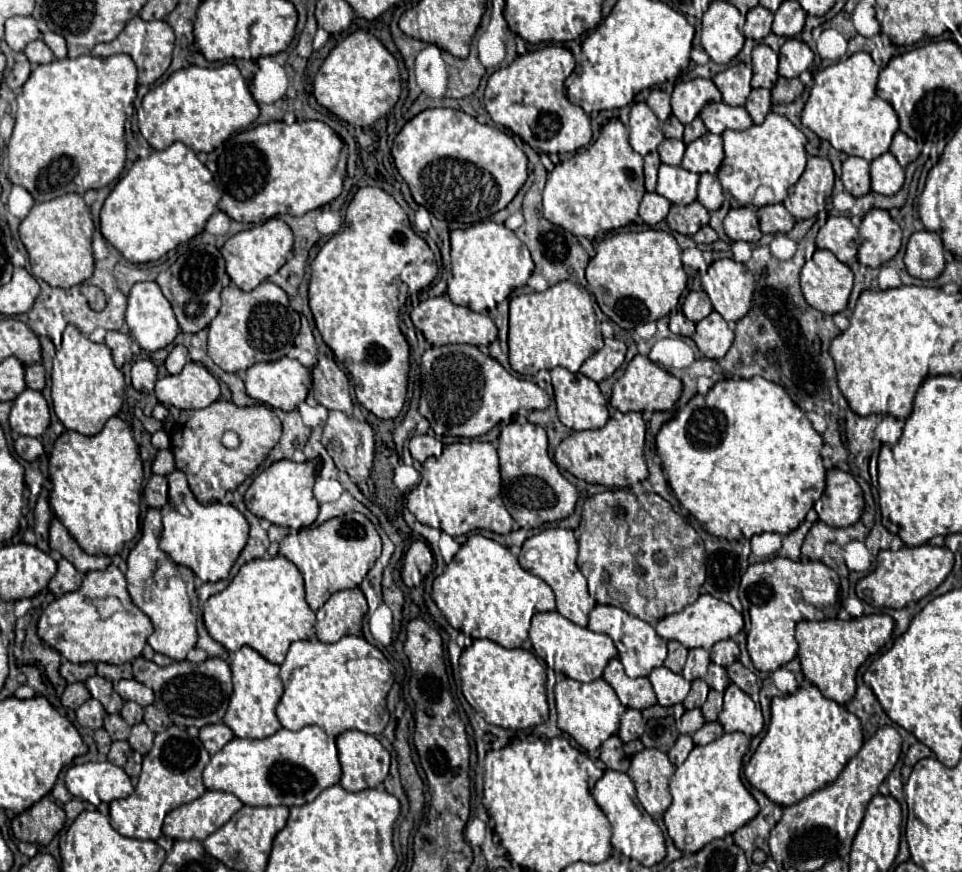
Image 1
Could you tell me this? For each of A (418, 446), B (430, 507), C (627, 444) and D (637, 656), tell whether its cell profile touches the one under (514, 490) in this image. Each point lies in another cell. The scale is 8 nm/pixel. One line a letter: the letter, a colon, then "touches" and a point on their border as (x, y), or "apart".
A: apart
B: touches (500, 487)
C: touches (557, 465)
D: apart

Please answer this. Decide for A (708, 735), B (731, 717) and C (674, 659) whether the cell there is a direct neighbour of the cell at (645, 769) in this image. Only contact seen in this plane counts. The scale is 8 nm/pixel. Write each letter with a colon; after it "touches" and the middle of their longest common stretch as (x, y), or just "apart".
A: apart
B: apart
C: apart

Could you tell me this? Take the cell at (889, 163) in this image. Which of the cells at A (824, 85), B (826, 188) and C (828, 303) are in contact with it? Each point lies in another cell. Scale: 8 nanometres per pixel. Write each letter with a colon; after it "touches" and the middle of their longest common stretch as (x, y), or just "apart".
A: touches (879, 156)
B: apart
C: apart

